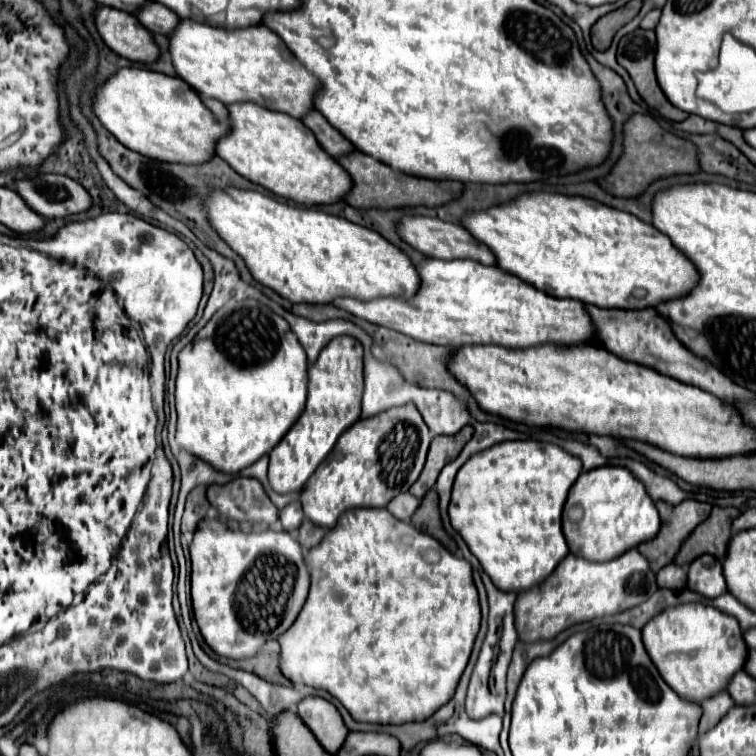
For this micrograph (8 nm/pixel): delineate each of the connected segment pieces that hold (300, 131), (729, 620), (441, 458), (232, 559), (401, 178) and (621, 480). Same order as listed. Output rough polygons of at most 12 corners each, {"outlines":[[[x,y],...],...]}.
{"outlines":[[[232,103],[216,155],[278,197],[328,205],[350,187],[300,119]],[[704,603],[660,611],[642,641],[694,703],[746,659],[732,615]],[[474,427],[434,437],[428,459],[410,493],[422,499],[442,467],[472,439]],[[198,523],[190,593],[220,657],[254,657],[310,589],[286,531]],[[362,151],[336,159],[352,177],[344,201],[368,207],[438,207],[460,181],[396,171]],[[626,467],[582,473],[562,529],[606,561],[654,539],[660,513]]]}

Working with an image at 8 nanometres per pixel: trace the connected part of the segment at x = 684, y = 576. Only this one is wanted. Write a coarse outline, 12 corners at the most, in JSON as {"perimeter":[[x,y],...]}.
{"perimeter":[[676,563],[658,571],[660,587],[682,589],[688,571]]}

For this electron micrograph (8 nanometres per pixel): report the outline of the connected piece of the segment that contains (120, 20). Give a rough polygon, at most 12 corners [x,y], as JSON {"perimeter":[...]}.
{"perimeter":[[96,7],[102,41],[118,55],[142,63],[158,59],[152,35],[134,15]]}

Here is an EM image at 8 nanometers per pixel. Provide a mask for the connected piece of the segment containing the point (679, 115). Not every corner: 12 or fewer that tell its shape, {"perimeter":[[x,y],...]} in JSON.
{"perimeter":[[636,31],[618,45],[618,63],[640,97],[670,121],[676,109],[654,75],[656,37]]}

